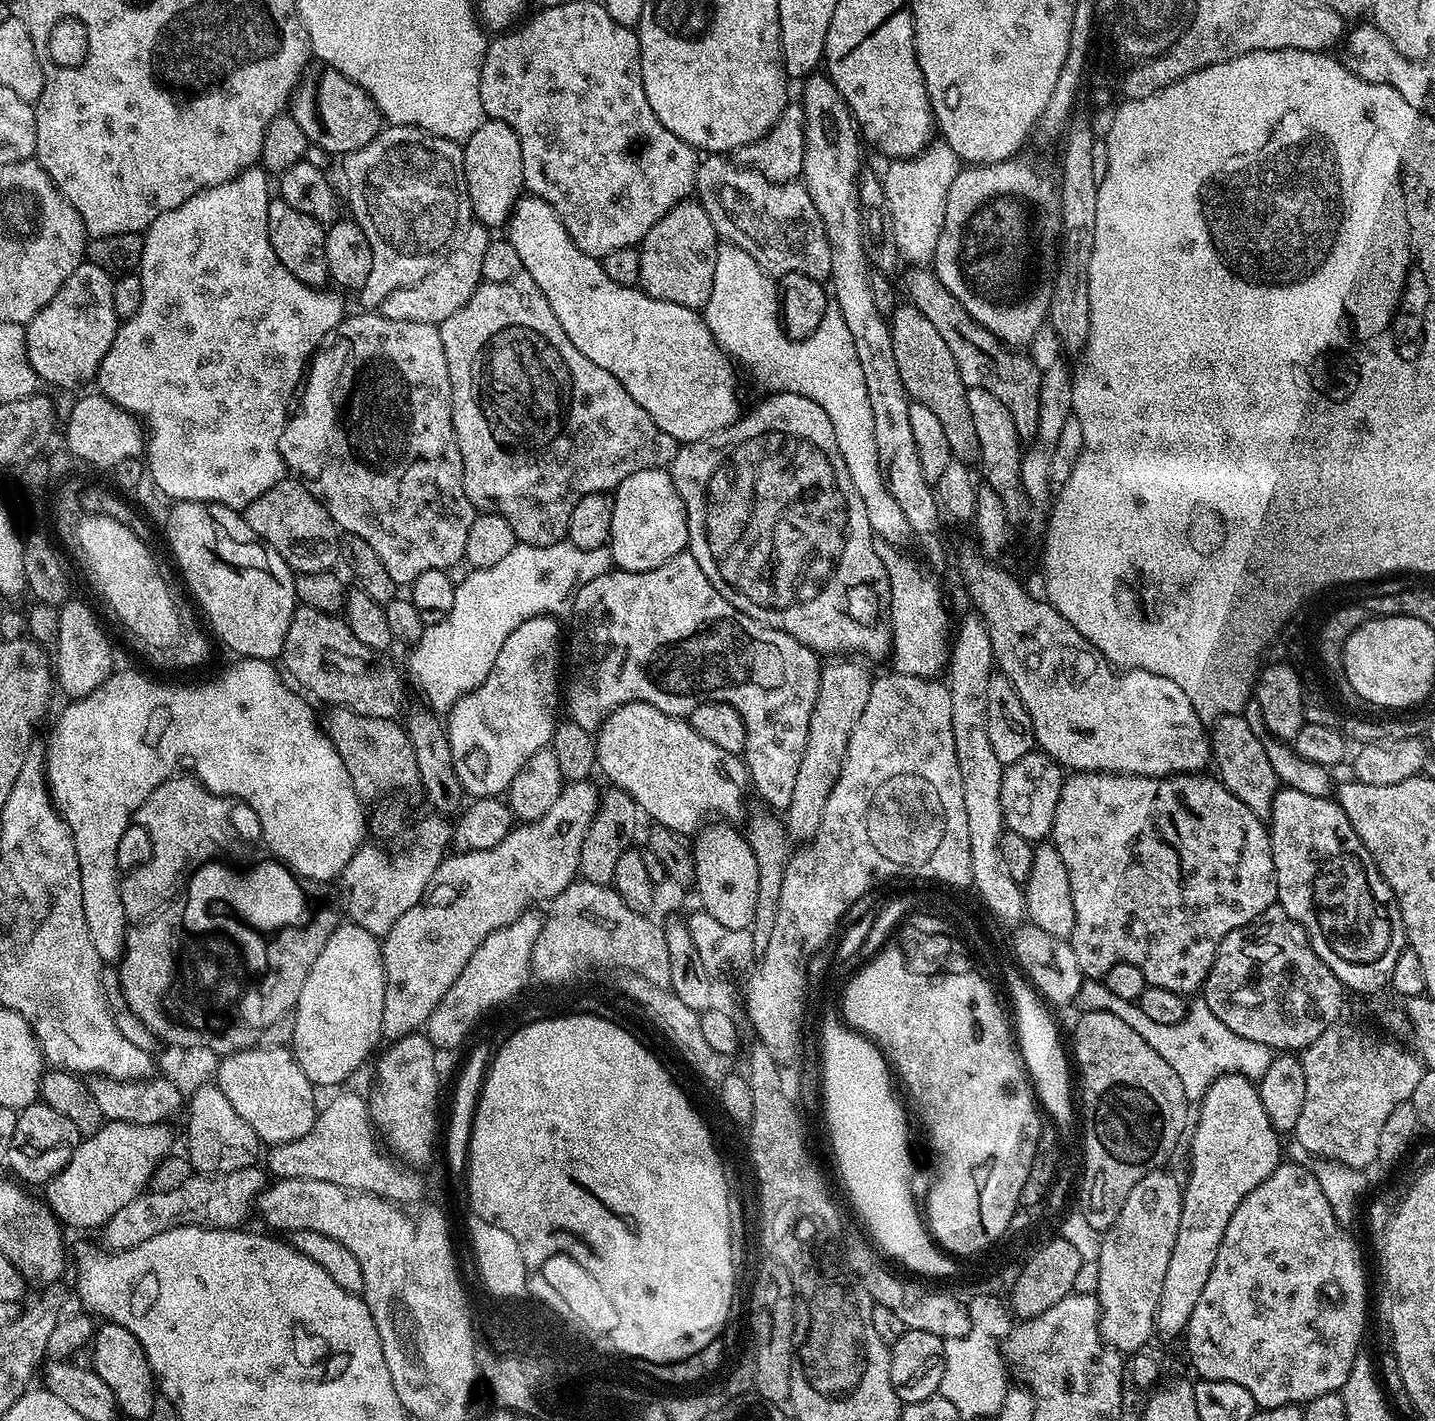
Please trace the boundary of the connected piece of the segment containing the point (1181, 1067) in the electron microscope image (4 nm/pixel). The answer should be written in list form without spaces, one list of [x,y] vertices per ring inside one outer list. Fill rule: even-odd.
[[[1086,980],[1079,988],[1079,994],[1076,999],[1077,1005],[1080,1004],[1084,1010],[1092,1011],[1092,1014],[1104,1014],[1106,1012],[1109,1017],[1116,1017],[1122,1019],[1124,1025],[1129,1026],[1130,1029],[1136,1030],[1142,1038],[1149,1042],[1150,1048],[1157,1051],[1158,1055],[1169,1062],[1170,1068],[1178,1074],[1179,1081],[1183,1084],[1183,1090],[1187,1099],[1198,1100],[1201,1099],[1205,1092],[1207,1092],[1210,1085],[1218,1079],[1218,1077],[1226,1075],[1242,1075],[1247,1076],[1248,1079],[1258,1080],[1264,1076],[1266,1070],[1272,1064],[1274,1059],[1273,1051],[1265,1046],[1265,1044],[1252,1042],[1249,1039],[1242,1038],[1241,1035],[1234,1033],[1217,1015],[1210,1010],[1205,1003],[1199,1003],[1198,1006],[1193,1005],[1182,1023],[1162,1023],[1154,1022],[1154,1018],[1147,1017],[1143,1013],[1139,1003],[1133,1000],[1128,1000],[1118,997],[1107,986],[1107,983],[1097,982],[1094,980]]]

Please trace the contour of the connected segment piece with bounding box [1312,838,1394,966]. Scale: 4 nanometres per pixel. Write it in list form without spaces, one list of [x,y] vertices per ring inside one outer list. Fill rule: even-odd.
[[[1342,838],[1340,844],[1334,844],[1334,856],[1336,856],[1336,884],[1328,892],[1328,900],[1314,904],[1312,912],[1316,920],[1320,936],[1328,945],[1333,956],[1350,963],[1353,966],[1378,964],[1390,950],[1388,942],[1382,946],[1372,942],[1372,936],[1378,932],[1376,926],[1384,922],[1388,930],[1394,930],[1394,916],[1388,912],[1388,900],[1390,892],[1380,877],[1380,872],[1375,864],[1354,864],[1352,846],[1348,846]]]

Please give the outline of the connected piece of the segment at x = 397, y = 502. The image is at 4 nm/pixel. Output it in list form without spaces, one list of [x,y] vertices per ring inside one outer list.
[[[382,314],[364,315],[368,316],[345,315],[338,325],[339,335],[348,341],[355,364],[355,379],[346,400],[348,429],[344,432],[344,444],[348,449],[337,460],[332,458],[327,461],[318,479],[321,492],[319,495],[326,501],[328,512],[341,533],[362,538],[362,542],[366,542],[370,550],[374,550],[374,554],[382,558],[382,566],[386,566],[386,574],[390,574],[393,582],[398,586],[408,586],[418,578],[418,574],[426,570],[435,568],[452,570],[456,563],[464,560],[466,538],[470,538],[470,526],[475,522],[478,510],[470,502],[470,498],[466,498],[464,489],[462,454],[458,450],[458,442],[452,425],[452,391],[446,366],[446,350],[442,346],[439,327],[435,324],[391,320]]]

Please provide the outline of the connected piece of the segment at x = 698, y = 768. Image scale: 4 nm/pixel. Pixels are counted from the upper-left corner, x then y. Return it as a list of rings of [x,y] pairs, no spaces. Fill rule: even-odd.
[[[629,702],[612,709],[604,717],[594,739],[599,771],[604,771],[615,787],[630,793],[637,809],[643,815],[645,812],[646,815],[653,816],[656,819],[653,821],[659,827],[681,834],[692,834],[709,819],[708,812],[713,812],[716,815],[713,817],[723,818],[728,822],[736,822],[732,820],[745,815],[744,792],[740,789],[741,765],[728,764],[729,757],[718,746],[702,738],[702,734],[694,731],[687,719],[667,716],[653,704]]]

